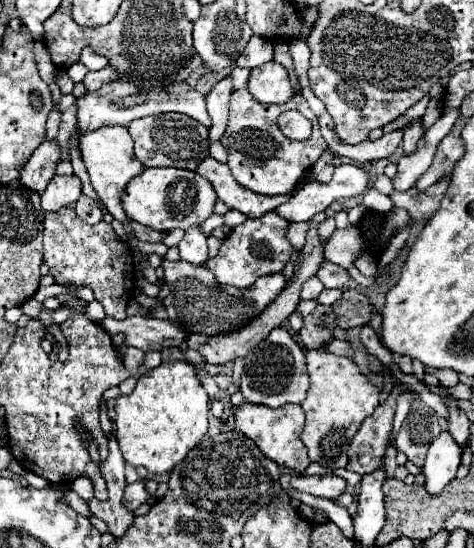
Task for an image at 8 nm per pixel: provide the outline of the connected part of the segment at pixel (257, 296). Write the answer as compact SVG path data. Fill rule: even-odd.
M163 260L165 280L171 284L171 292L165 298L165 308L169 314L169 320L177 326L183 326L189 334L229 334L231 330L241 330L247 326L253 318L257 318L283 290L285 276L283 274L269 274L263 278L257 278L255 284L251 284L247 290L235 290L231 286L223 286L217 282L217 278L207 270L205 266L195 266L185 260L169 262Z

